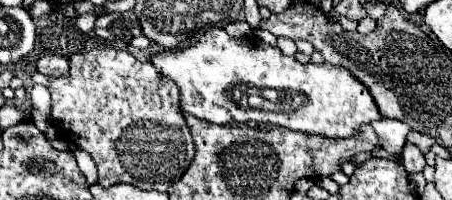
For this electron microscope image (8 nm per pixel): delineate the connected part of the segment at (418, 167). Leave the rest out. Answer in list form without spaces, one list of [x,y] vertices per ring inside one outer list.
[[[405,144],[403,146],[403,164],[405,164],[405,170],[409,172],[409,174],[413,174],[413,172],[421,172],[423,170],[423,166],[425,166],[425,158],[423,158],[423,152],[417,148],[417,146],[413,146],[413,144]]]

